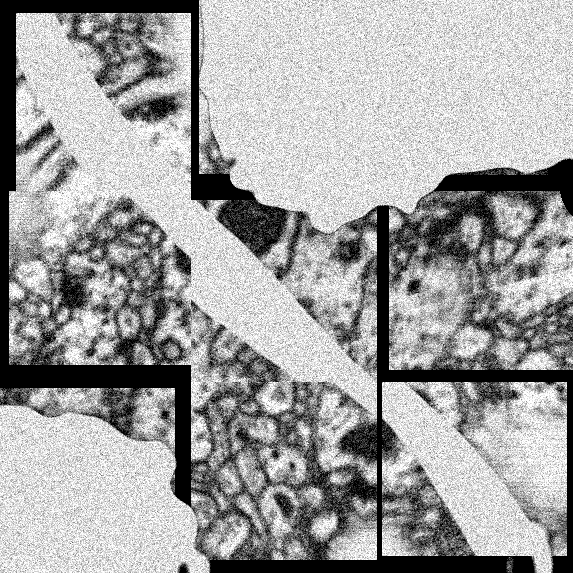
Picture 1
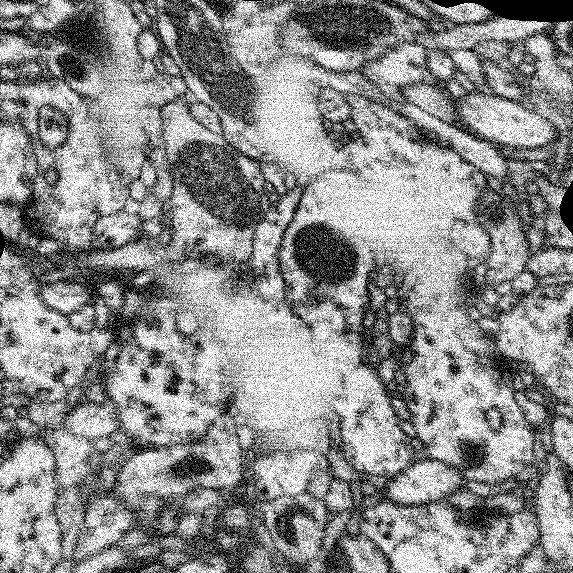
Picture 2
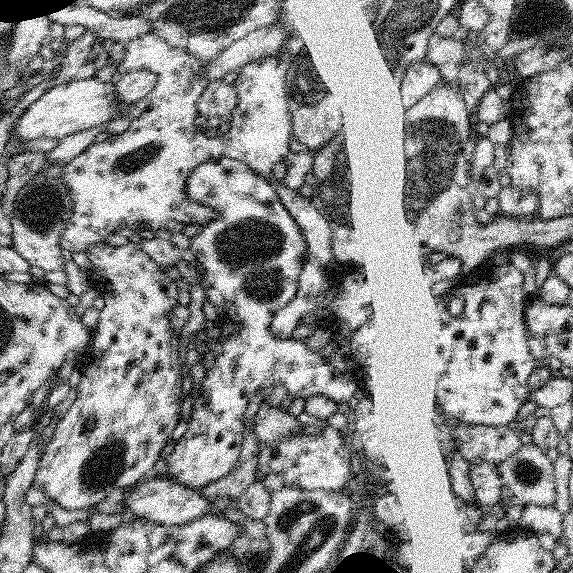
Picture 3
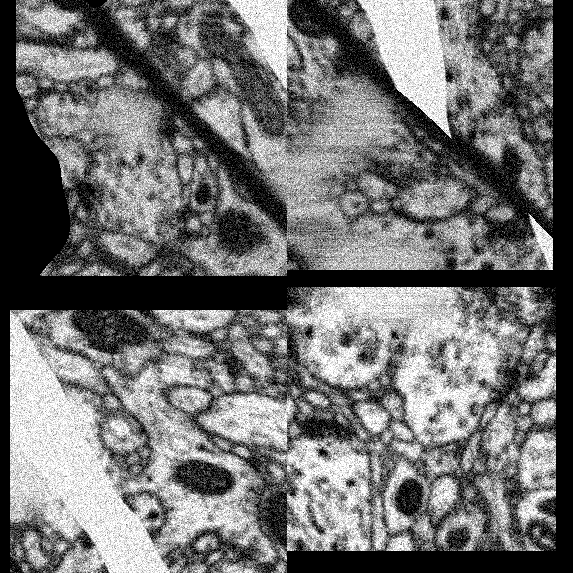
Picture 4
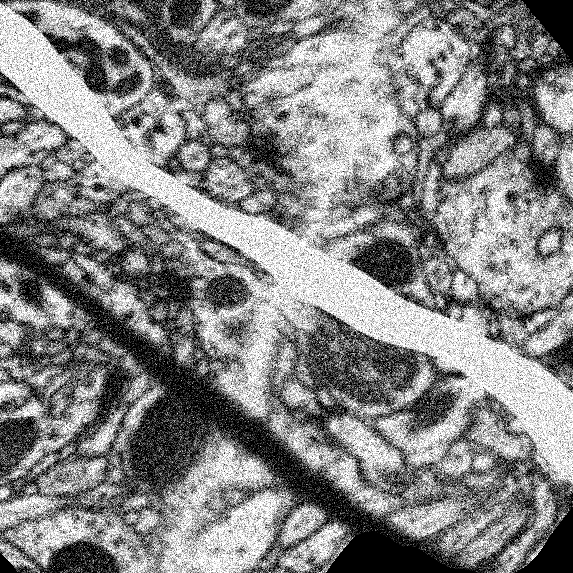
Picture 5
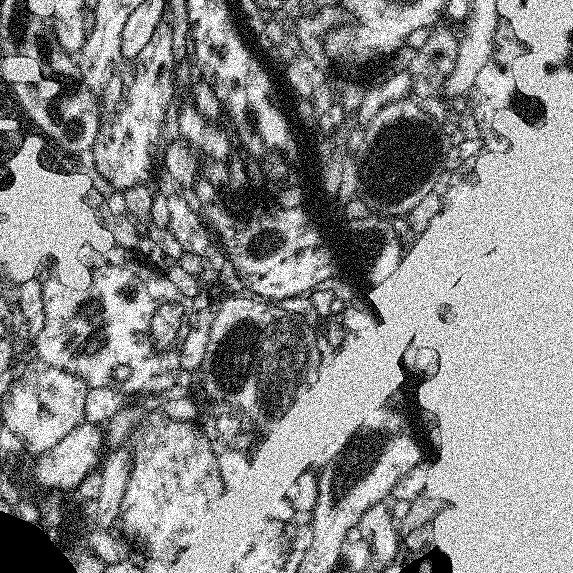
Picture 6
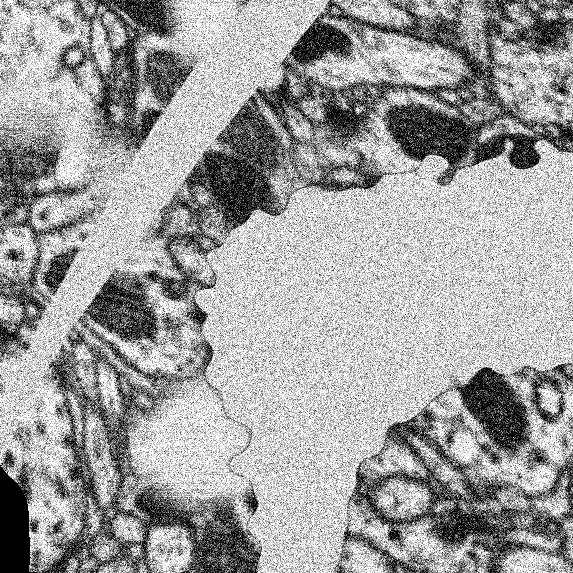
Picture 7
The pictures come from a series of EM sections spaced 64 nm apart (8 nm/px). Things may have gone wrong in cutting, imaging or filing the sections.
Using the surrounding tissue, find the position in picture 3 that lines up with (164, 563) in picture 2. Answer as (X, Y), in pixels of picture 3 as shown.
(490, 531)

